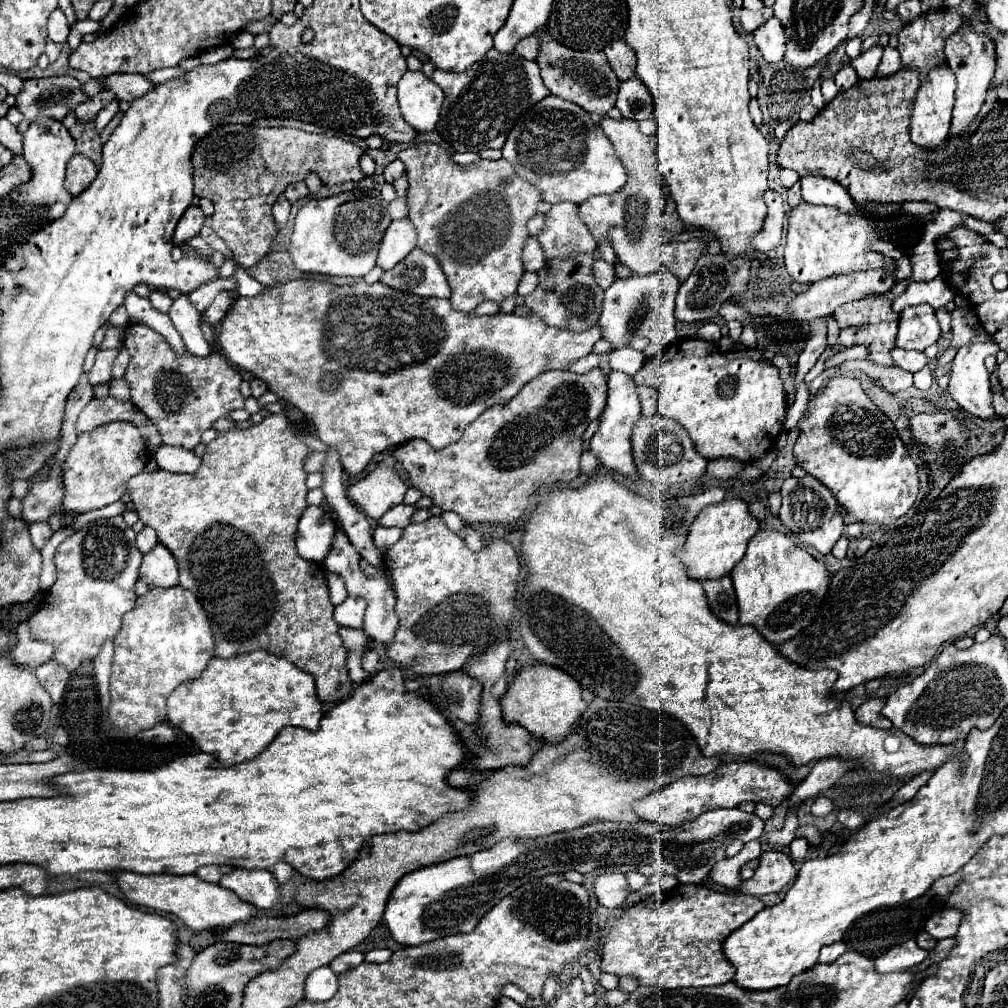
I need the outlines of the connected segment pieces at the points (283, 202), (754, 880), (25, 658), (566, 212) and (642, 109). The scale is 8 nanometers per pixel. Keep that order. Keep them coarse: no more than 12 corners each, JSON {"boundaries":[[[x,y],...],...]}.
{"boundaries":[[[278,196],[274,204],[276,226],[282,228],[290,214],[290,202]],[[762,852],[756,874],[736,890],[780,892],[796,878],[786,852]],[[26,622],[10,650],[16,664],[36,668],[52,658],[52,644],[32,638]],[[570,202],[552,206],[538,242],[546,258],[596,250]],[[642,80],[620,84],[616,108],[628,120],[652,118],[650,90]]]}

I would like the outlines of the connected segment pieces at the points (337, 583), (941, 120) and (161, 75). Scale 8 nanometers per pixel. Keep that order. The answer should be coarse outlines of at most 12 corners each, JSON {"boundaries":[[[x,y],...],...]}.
{"boundaries":[[[328,574],[330,602],[342,604],[348,596],[344,582]],[[932,68],[910,106],[910,140],[944,144],[956,80]],[[180,68],[154,70],[146,80],[166,82],[176,76],[182,76]]]}

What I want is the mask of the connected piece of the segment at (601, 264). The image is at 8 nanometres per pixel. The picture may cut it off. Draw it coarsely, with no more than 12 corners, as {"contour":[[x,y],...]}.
{"contour":[[596,260],[592,266],[600,288],[608,288],[616,280],[614,266]]}

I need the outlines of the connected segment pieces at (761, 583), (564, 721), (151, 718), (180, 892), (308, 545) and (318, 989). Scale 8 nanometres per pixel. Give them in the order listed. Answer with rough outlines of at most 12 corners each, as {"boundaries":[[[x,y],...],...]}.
{"boundaries":[[[776,530],[730,572],[740,624],[772,646],[814,622],[830,572]],[[548,664],[522,666],[500,706],[546,742],[586,712],[580,684]],[[182,586],[138,596],[114,638],[110,724],[164,722],[214,656]],[[190,876],[116,878],[132,904],[196,932],[250,920],[252,904]],[[308,506],[296,530],[298,554],[322,562],[338,526],[330,510]],[[322,966],[306,978],[304,998],[326,1002],[338,990],[336,974]]]}

